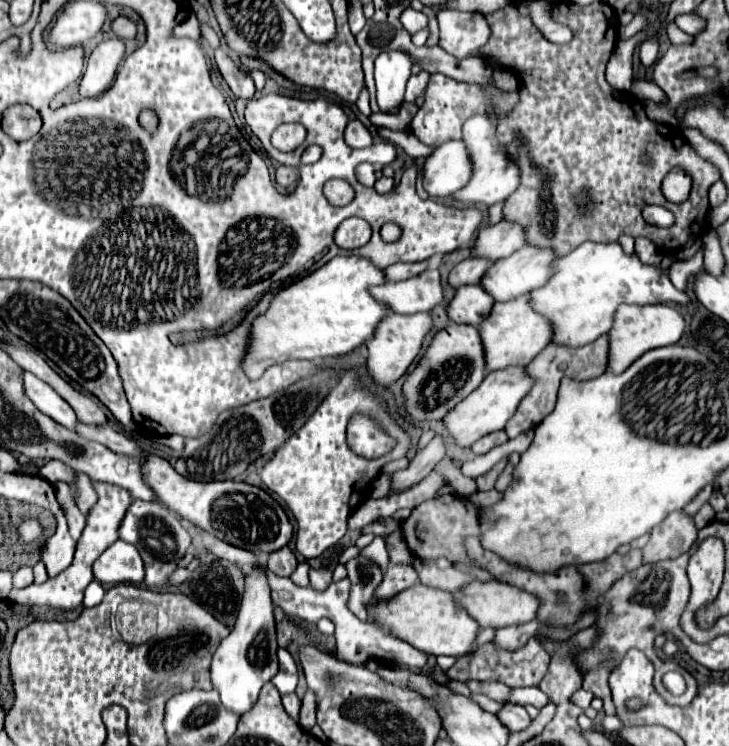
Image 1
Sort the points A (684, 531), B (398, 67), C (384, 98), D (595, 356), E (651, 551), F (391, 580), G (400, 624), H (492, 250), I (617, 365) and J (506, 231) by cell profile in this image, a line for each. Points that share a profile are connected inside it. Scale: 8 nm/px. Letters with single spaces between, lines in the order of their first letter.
A E
B C
D
F
G
H J
I

